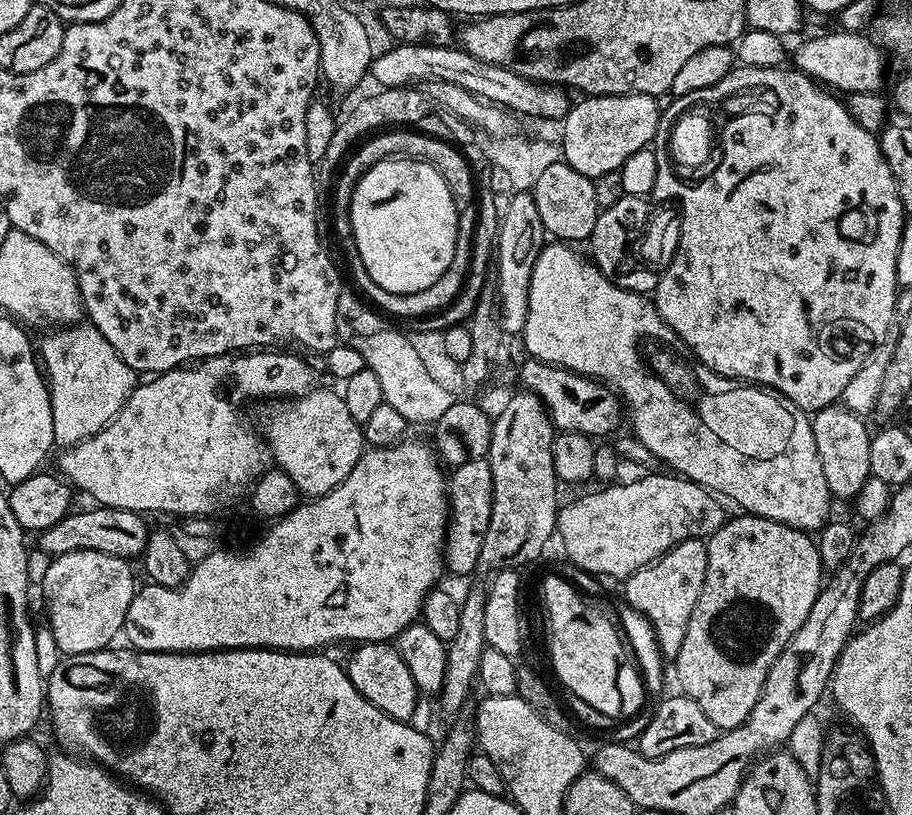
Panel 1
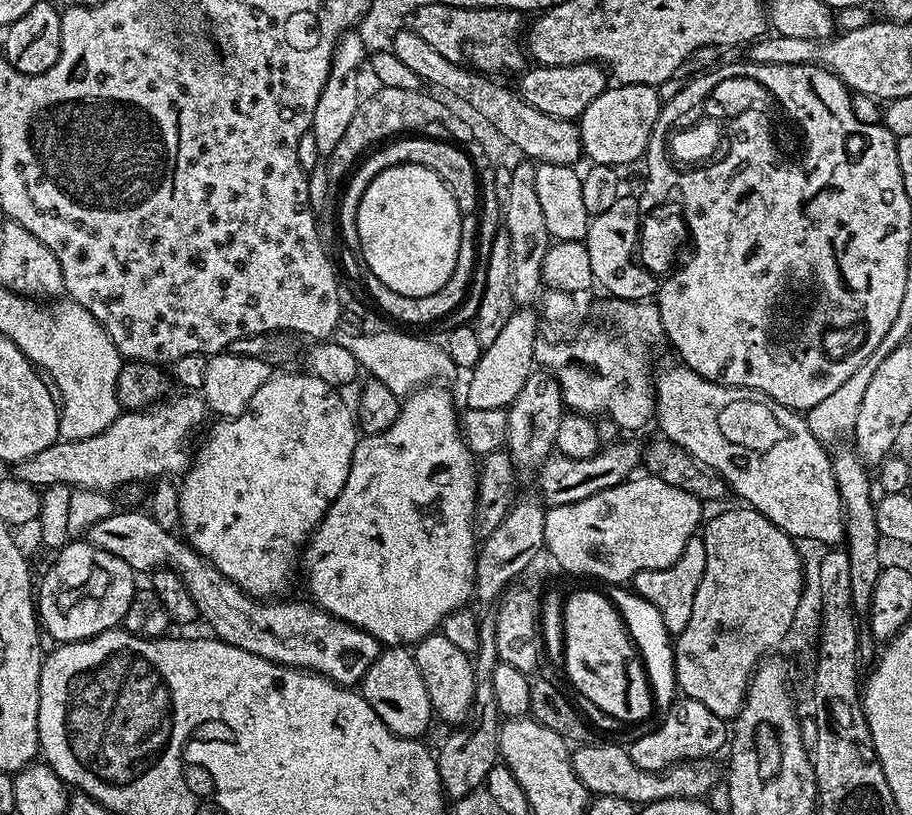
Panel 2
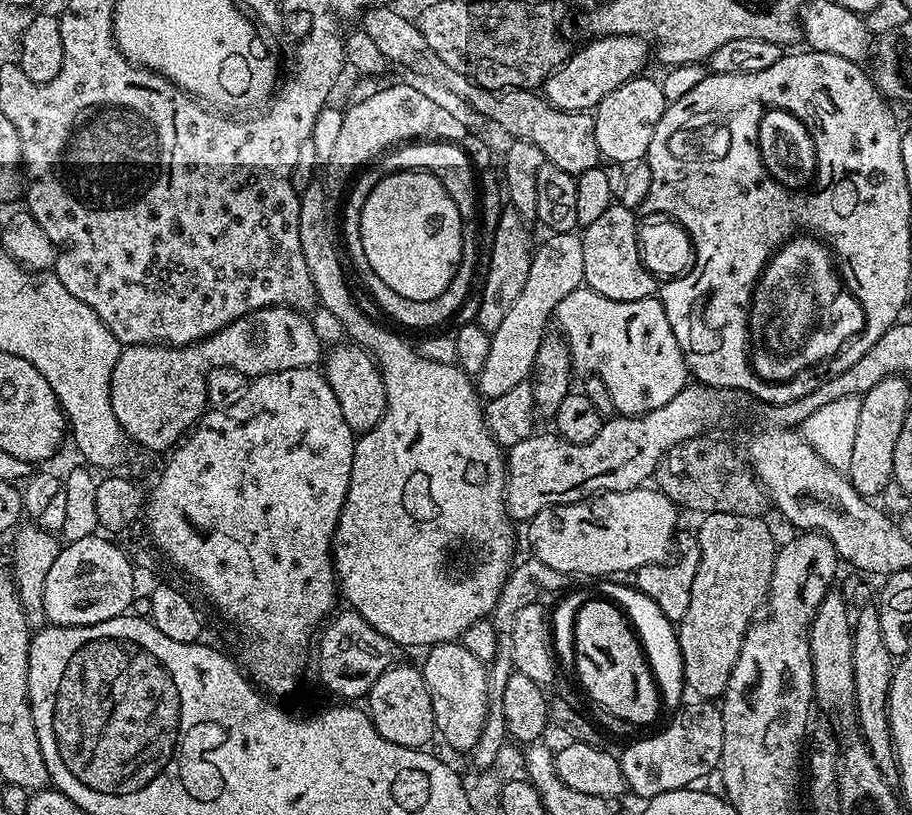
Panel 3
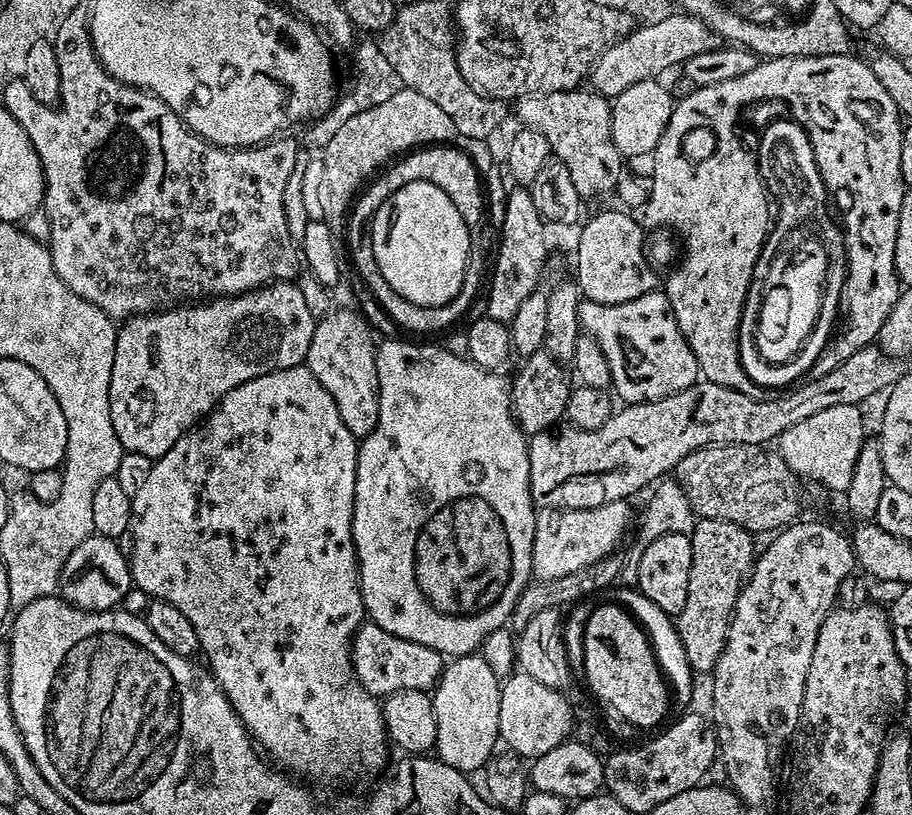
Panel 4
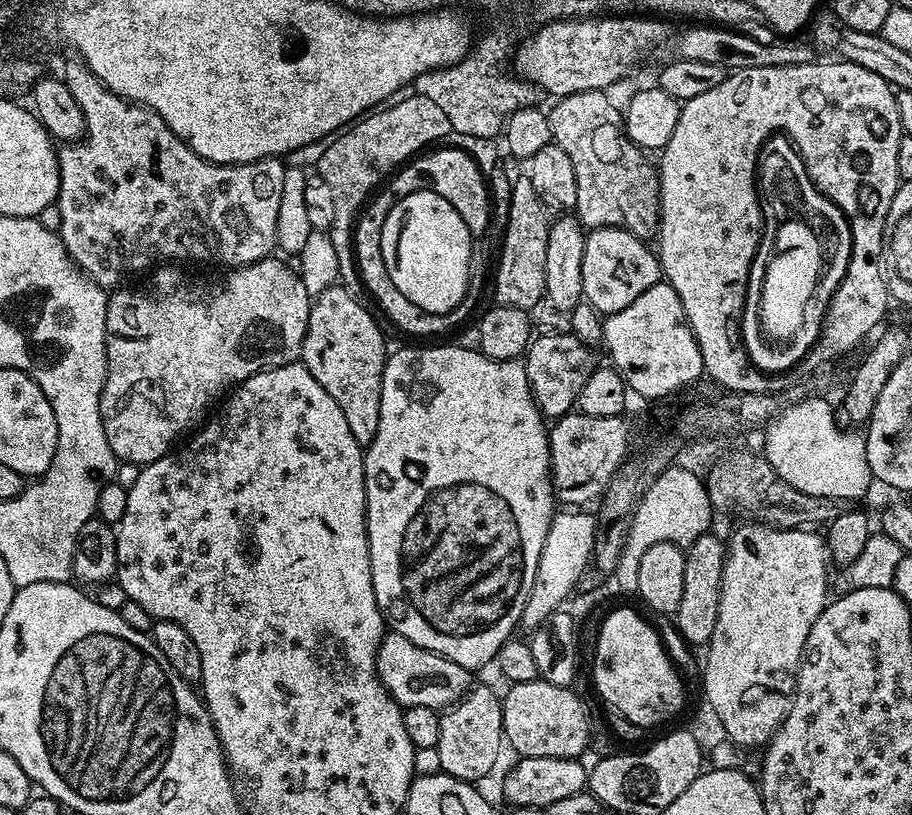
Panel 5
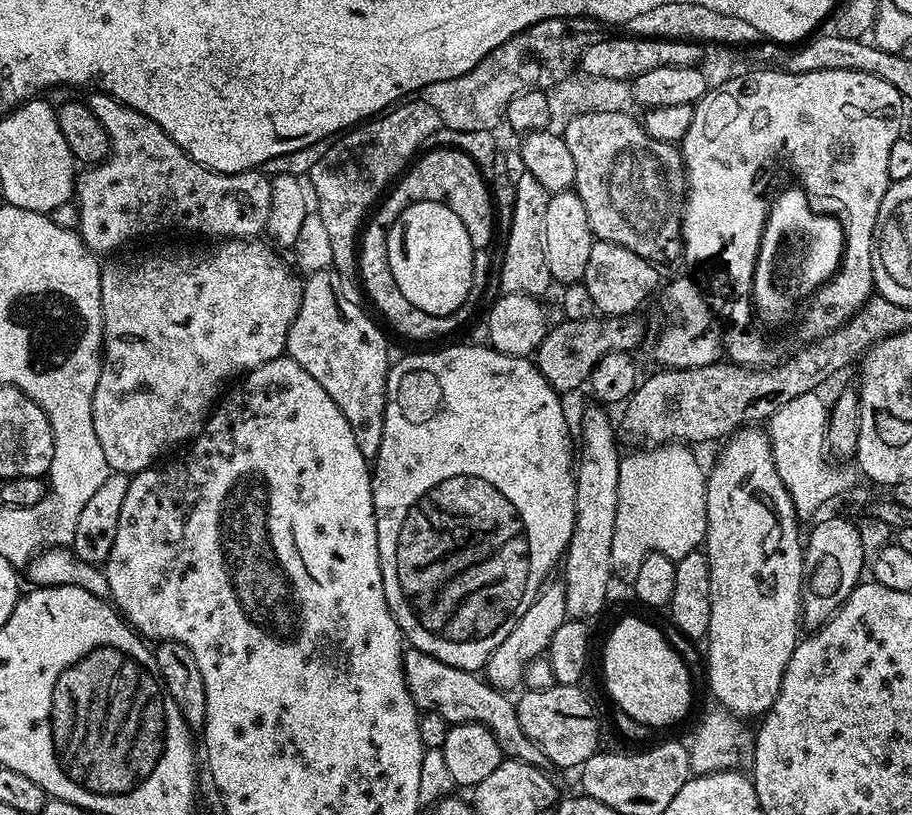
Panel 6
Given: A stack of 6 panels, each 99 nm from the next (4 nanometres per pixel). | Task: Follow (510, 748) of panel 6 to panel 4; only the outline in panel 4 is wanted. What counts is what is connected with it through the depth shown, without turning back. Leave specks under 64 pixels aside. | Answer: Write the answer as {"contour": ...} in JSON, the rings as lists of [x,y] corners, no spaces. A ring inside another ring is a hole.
{"contour":[[[371,622],[361,624],[356,636],[352,639],[352,665],[361,686],[371,696],[383,698],[398,690],[418,690],[431,693],[440,682],[444,672],[445,657],[422,642],[410,642],[382,630],[382,626]]]}

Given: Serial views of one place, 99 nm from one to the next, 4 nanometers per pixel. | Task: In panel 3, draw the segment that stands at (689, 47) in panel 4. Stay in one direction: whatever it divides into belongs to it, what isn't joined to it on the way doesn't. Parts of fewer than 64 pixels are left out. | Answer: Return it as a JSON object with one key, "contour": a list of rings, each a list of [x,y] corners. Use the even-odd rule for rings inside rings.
{"contour":[[[602,36],[587,41],[585,48],[571,53],[556,71],[544,79],[542,95],[558,110],[587,112],[595,109],[618,86],[645,71],[650,60],[650,44],[643,36]]]}

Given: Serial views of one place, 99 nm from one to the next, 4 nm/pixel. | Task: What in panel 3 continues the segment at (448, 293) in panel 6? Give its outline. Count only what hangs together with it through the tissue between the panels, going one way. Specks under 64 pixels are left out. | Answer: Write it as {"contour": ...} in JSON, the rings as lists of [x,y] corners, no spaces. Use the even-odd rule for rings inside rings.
{"contour":[[[395,172],[378,182],[360,211],[360,237],[374,274],[402,298],[426,302],[438,298],[461,267],[462,213],[442,182],[430,172]]]}

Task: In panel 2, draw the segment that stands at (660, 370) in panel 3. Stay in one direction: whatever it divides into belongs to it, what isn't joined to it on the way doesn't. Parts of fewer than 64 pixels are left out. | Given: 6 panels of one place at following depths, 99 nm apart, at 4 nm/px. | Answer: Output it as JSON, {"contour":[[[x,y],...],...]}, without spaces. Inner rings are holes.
{"contour":[[[615,298],[605,299],[605,304],[601,306],[600,312],[604,315],[604,324],[600,324],[597,328],[588,328],[581,336],[573,338],[569,344],[548,344],[539,349],[538,360],[547,371],[555,376],[558,386],[562,390],[562,398],[564,399],[565,409],[578,412],[581,416],[608,417],[617,424],[625,433],[636,432],[639,428],[644,428],[649,423],[653,423],[656,414],[656,385],[654,383],[654,367],[652,368],[652,344],[656,344],[659,340],[665,339],[664,327],[660,321],[660,309],[652,302],[637,302],[634,300],[618,300]]]}

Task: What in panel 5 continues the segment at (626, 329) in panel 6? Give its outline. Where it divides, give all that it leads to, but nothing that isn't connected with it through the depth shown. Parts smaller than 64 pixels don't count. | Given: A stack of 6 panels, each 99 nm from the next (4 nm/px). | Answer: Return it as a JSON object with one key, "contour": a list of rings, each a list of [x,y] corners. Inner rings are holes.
{"contour":[[[568,330],[556,332],[553,336],[537,335],[533,339],[526,353],[526,367],[532,396],[540,407],[541,416],[559,418],[577,407],[580,392],[594,370],[592,354],[593,349]]]}

